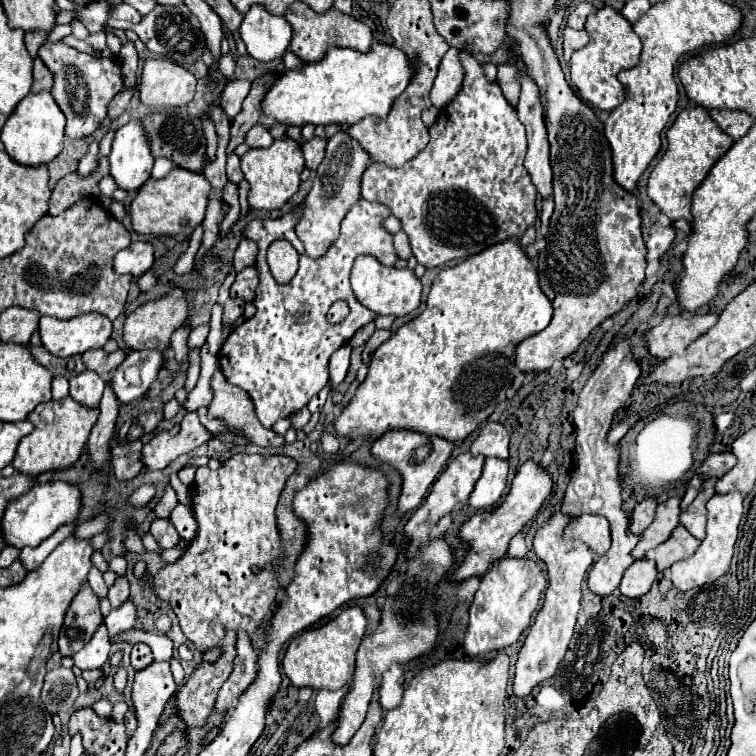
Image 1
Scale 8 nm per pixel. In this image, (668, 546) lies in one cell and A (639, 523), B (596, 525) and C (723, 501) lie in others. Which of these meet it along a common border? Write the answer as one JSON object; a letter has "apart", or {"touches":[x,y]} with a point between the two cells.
{"A":"apart","B":"apart","C":{"touches":[686,557]}}

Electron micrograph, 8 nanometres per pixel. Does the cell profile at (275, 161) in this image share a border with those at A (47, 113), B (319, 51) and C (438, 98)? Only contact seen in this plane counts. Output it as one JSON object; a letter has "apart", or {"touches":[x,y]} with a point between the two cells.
{"A":"apart","B":"apart","C":"apart"}

